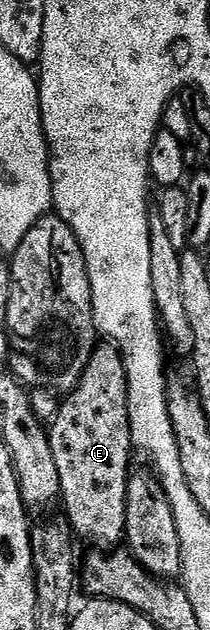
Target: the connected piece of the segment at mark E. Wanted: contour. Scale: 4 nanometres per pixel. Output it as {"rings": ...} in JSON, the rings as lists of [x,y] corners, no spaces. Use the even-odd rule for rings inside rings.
{"rings":[[[105,340],[94,348],[82,378],[60,403],[57,418],[48,431],[55,468],[59,468],[59,498],[63,506],[65,502],[64,517],[74,535],[86,538],[93,548],[120,547],[117,545],[125,542],[129,453],[134,453],[135,447],[129,431],[125,361],[112,342]]]}

